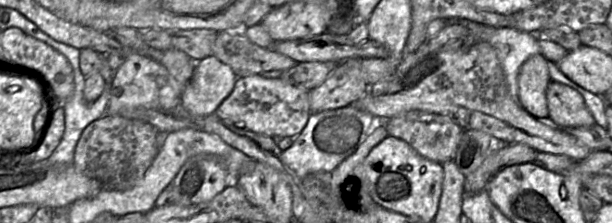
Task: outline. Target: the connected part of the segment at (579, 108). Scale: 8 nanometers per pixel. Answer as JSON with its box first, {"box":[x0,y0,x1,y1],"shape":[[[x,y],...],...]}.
{"box":[546,81,596,127],"shape":[[[550,81],[546,91],[549,117],[563,127],[583,127],[596,124],[584,97],[575,89]]]}

